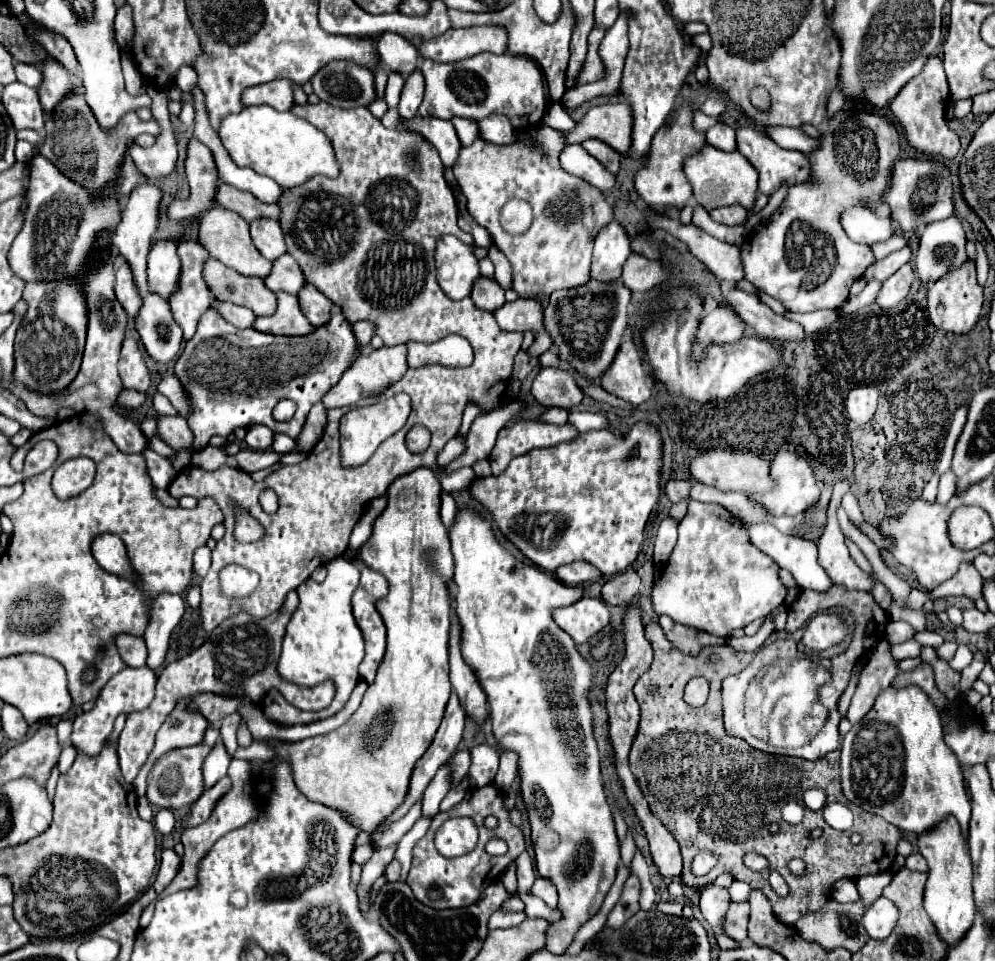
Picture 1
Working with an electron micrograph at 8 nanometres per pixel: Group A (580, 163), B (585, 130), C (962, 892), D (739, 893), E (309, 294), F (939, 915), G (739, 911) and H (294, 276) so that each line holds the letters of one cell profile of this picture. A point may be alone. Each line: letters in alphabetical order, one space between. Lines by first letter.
A
B
C F
D
E
G
H

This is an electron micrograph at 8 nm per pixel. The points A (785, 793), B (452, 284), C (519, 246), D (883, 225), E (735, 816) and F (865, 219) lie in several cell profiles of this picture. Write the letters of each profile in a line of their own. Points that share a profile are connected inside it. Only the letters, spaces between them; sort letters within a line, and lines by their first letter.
A E
B
C
D F

